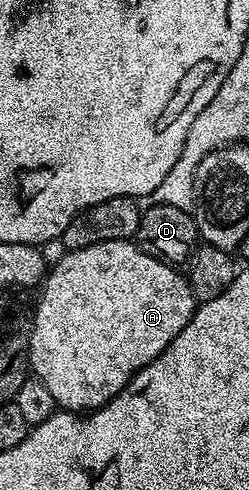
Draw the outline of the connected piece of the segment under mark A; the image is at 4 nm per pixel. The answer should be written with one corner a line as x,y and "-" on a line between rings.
127,239
122,241
102,241
98,245
86,245
86,249
64,253
64,256
53,267
51,264
50,270
39,288
39,291
41,290
40,304
37,305
36,311
34,307
34,314
31,316
32,334
28,337
28,361
31,374
40,379
42,385
46,385
46,389
50,389
50,397
54,397
57,408
73,413
91,413
97,407
103,407
142,368
150,365
150,361
157,359
168,348
170,341
174,341
174,337
178,337
178,333
182,333
182,329
186,329
186,325
192,319
198,304
192,296
192,290
187,278
181,272
179,275
176,271
179,270
173,264
166,263
162,259
155,259
154,256
146,254
135,242

